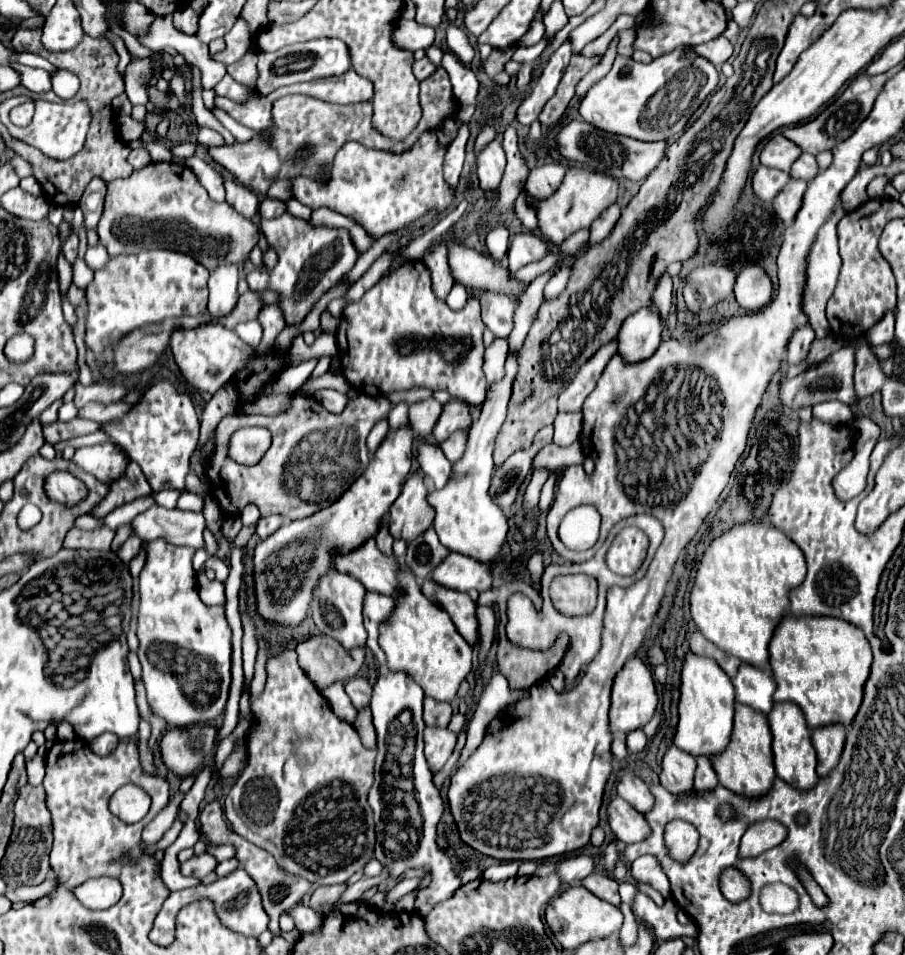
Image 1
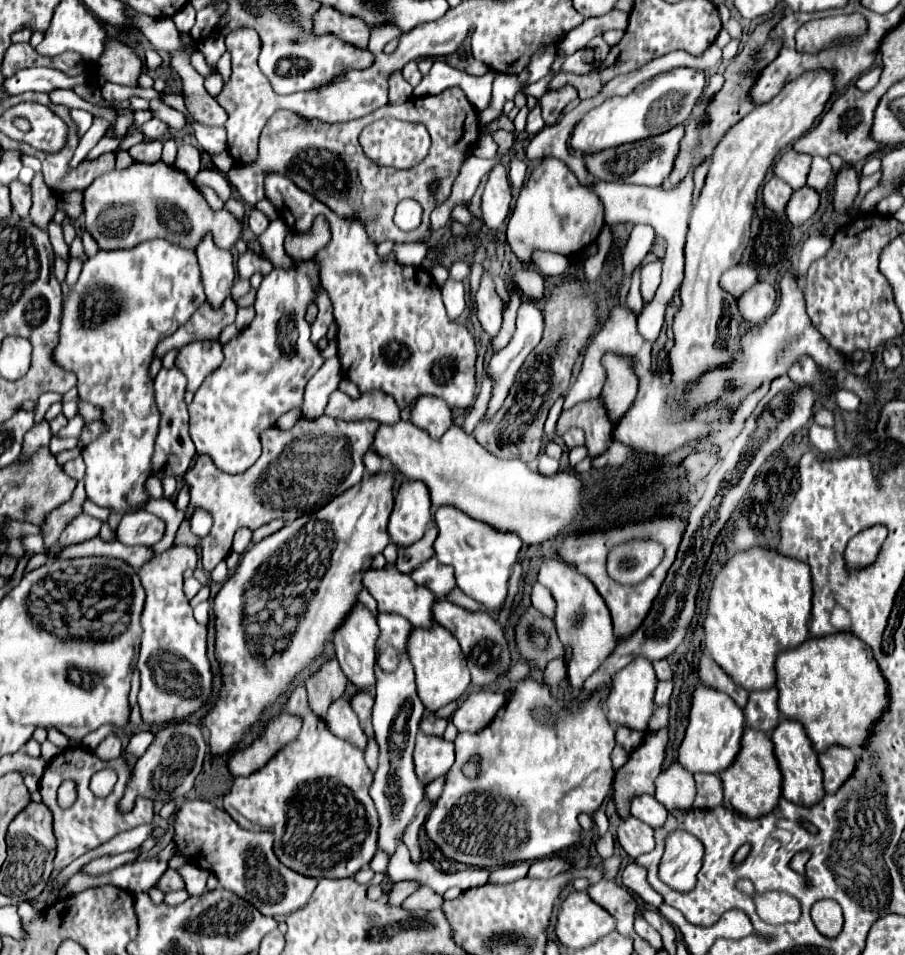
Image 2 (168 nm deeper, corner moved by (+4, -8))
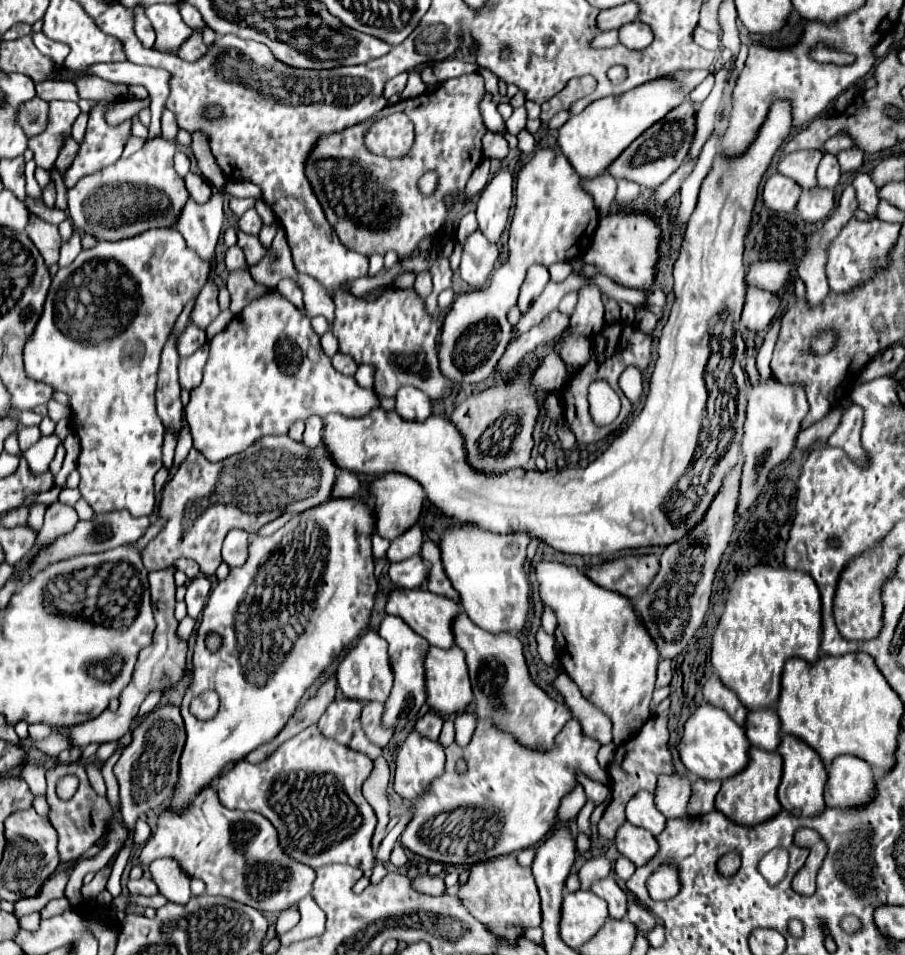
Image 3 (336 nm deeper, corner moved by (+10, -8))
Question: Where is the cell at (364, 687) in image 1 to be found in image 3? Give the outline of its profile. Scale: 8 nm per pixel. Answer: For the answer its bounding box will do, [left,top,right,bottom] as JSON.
[362,703,394,747]

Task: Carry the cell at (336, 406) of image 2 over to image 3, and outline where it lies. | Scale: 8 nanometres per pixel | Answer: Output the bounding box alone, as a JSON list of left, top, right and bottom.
[184,291,378,461]

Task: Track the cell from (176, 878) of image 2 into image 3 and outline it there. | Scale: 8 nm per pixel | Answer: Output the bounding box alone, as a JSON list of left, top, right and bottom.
[128,875,158,895]

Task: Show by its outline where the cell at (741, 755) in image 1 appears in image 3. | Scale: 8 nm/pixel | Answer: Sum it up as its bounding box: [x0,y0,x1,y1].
[716,747,782,825]

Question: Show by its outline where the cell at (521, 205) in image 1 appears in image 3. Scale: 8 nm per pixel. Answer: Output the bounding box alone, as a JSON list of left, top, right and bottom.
[550,263,572,283]

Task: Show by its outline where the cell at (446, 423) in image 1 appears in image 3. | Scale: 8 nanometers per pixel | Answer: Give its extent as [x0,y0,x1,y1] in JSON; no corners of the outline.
[396,387,432,421]

